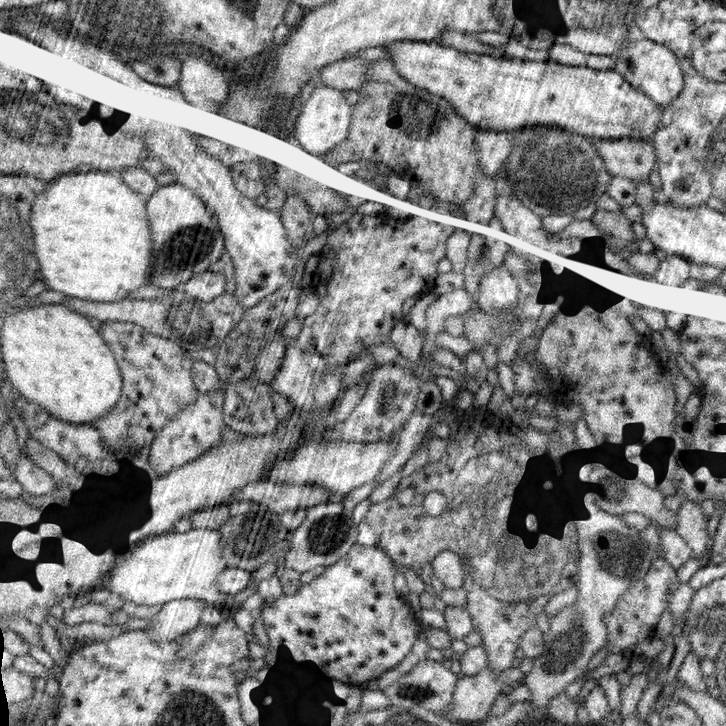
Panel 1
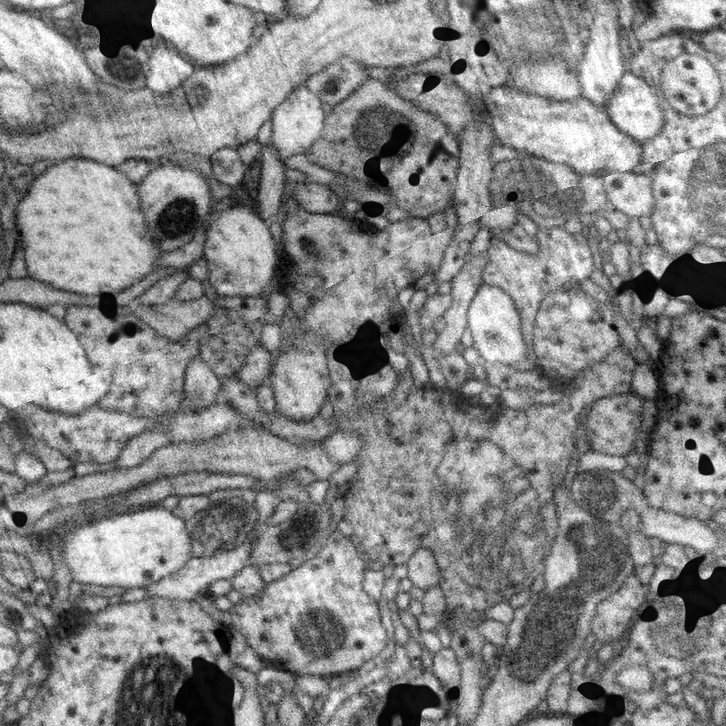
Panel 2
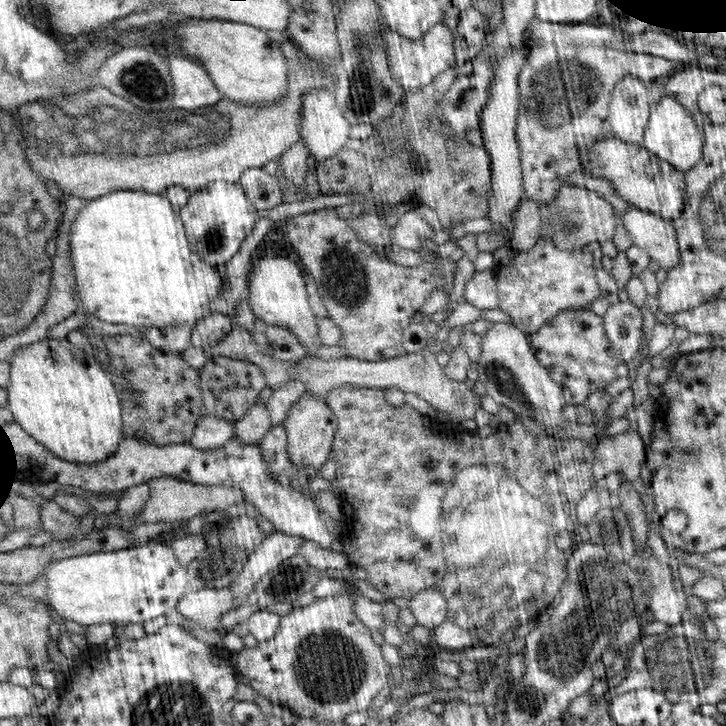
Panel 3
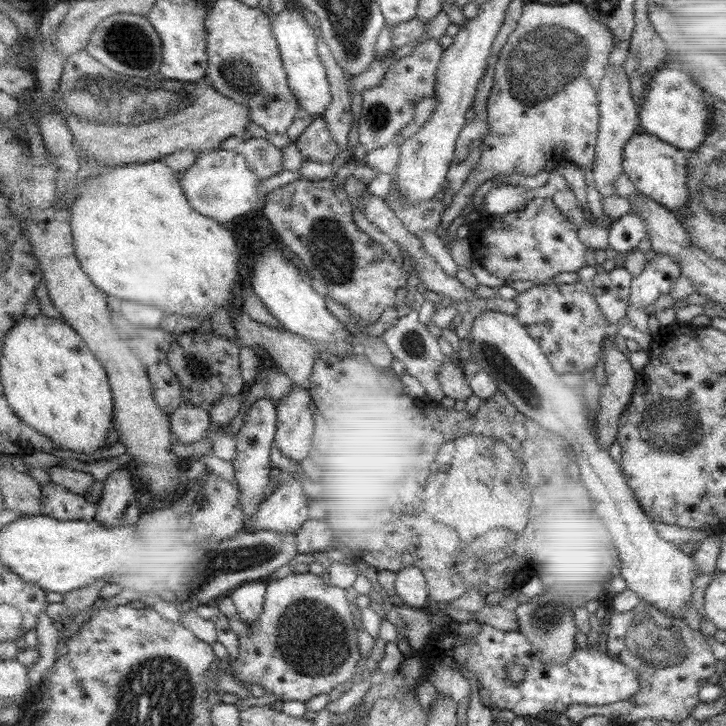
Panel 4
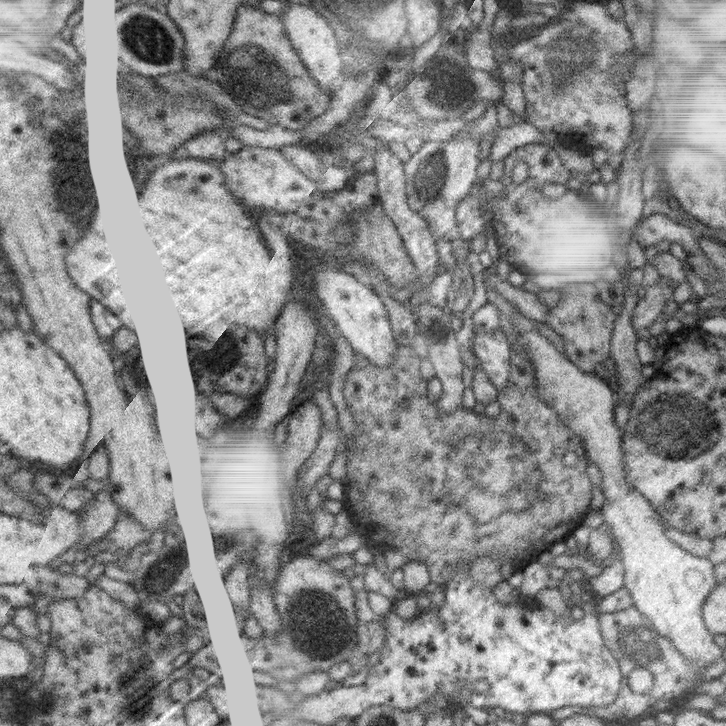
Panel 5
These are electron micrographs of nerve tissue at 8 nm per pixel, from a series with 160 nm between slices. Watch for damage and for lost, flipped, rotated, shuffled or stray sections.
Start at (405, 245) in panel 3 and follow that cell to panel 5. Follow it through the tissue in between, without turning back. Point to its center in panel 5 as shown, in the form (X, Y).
(535, 236)

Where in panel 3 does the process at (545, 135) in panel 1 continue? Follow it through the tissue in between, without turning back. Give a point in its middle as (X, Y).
(578, 218)

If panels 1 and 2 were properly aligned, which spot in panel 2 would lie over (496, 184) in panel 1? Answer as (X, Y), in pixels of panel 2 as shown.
(463, 201)

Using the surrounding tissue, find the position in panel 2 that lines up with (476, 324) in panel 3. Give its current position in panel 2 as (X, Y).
(471, 291)

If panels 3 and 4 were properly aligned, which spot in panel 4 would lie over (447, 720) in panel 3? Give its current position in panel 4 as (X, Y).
(427, 691)

